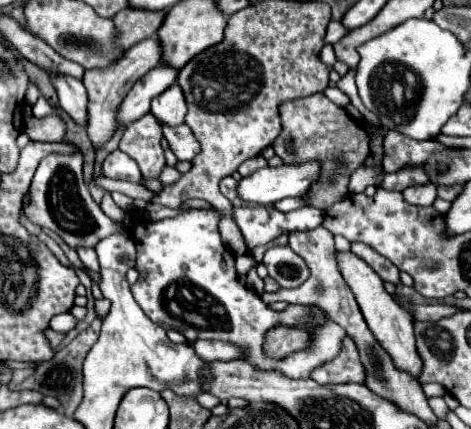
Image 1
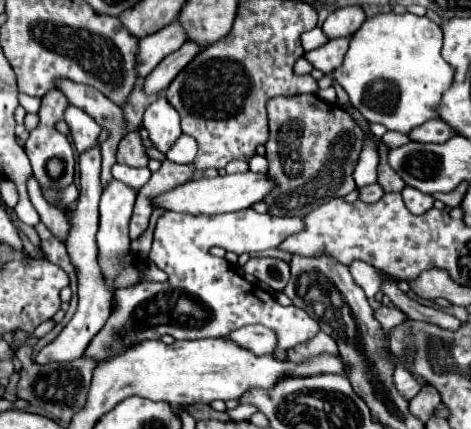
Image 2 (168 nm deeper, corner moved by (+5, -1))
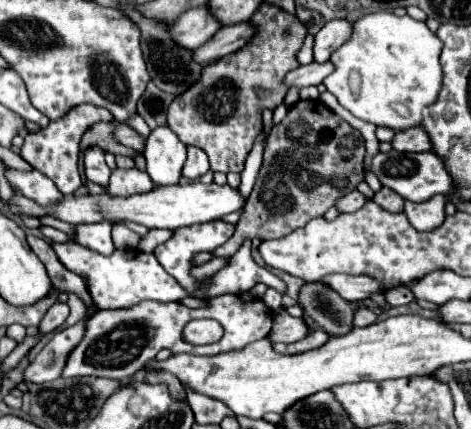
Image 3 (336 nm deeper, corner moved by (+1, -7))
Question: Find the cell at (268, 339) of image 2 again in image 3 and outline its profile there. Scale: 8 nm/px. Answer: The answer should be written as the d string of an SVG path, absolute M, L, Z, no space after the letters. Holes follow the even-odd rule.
M286 310L274 316L274 326L270 330L270 342L290 344L294 340L302 340L308 334L308 326L304 318L294 318Z

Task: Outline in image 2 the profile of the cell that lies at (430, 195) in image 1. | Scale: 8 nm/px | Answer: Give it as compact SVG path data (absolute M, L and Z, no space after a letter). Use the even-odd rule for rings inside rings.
M406 186L402 190L402 198L404 198L404 204L406 208L412 212L412 214L424 214L426 210L432 208L434 204L434 198L428 196L428 194L422 194L420 190L414 190L410 186Z

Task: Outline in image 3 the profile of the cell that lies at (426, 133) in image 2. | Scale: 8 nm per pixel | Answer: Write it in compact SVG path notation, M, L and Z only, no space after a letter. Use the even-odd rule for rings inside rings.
M420 126L396 132L396 136L392 138L390 144L398 152L428 152L428 150L432 150L432 142L430 142L428 134L424 132L424 128L420 128Z

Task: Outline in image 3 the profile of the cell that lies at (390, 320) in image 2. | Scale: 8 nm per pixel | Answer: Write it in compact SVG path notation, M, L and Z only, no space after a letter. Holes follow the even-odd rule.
M358 308L358 312L354 314L354 326L370 326L374 324L376 314L370 308Z

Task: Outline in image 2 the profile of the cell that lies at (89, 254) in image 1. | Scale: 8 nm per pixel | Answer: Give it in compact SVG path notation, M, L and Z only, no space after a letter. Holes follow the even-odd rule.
M34 178L28 180L28 196L30 196L34 208L38 210L40 218L42 218L42 224L48 226L48 230L50 230L60 242L66 244L68 232L70 232L70 220L68 220L68 216L66 216L62 210L50 206L50 204L42 198L40 186L38 186L38 182L36 182Z

